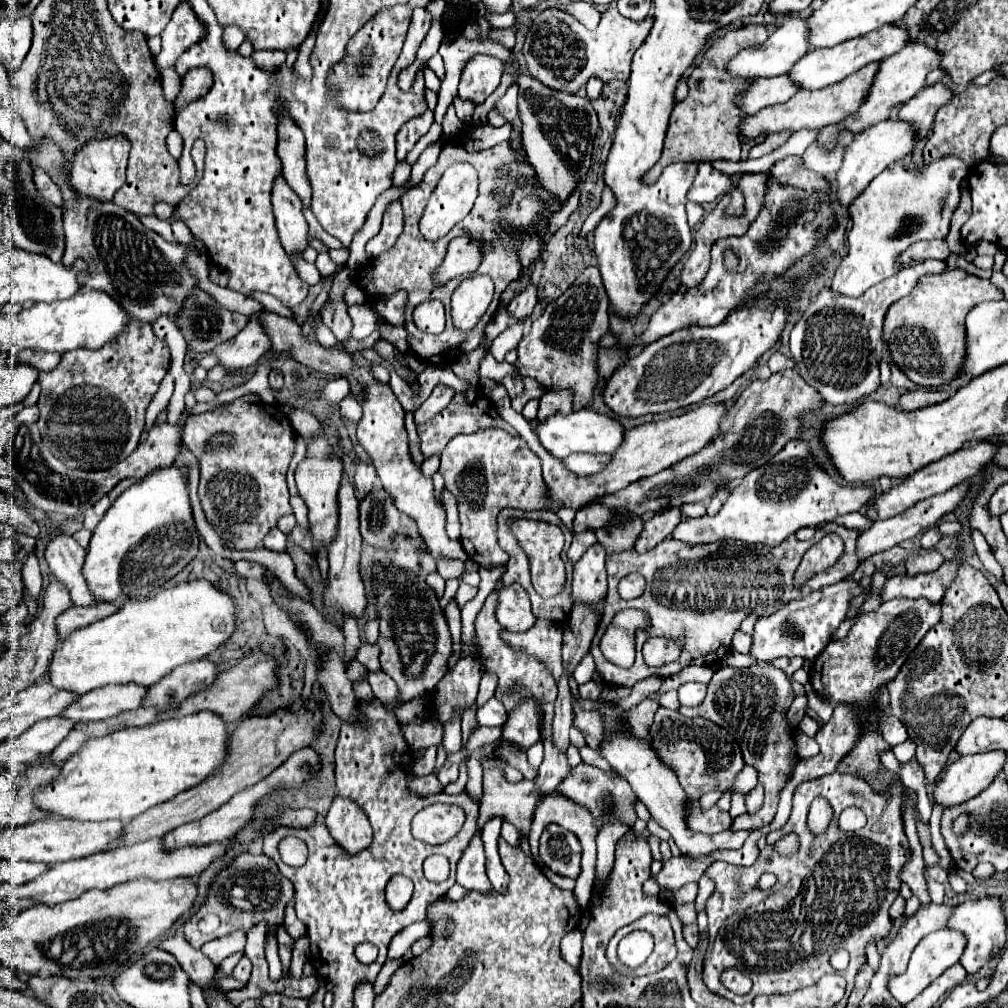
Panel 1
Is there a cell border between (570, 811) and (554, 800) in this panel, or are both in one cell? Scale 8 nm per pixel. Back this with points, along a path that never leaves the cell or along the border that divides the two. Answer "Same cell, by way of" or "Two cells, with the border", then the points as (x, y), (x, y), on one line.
Same cell, by way of (562, 805)

